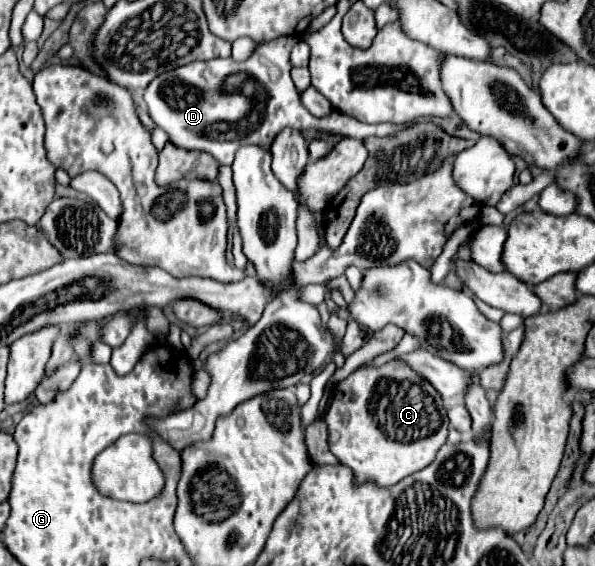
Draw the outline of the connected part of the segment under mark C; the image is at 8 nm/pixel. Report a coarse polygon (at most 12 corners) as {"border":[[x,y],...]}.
{"border":[[399,360],[337,384],[323,420],[357,484],[445,444],[437,390]]}

